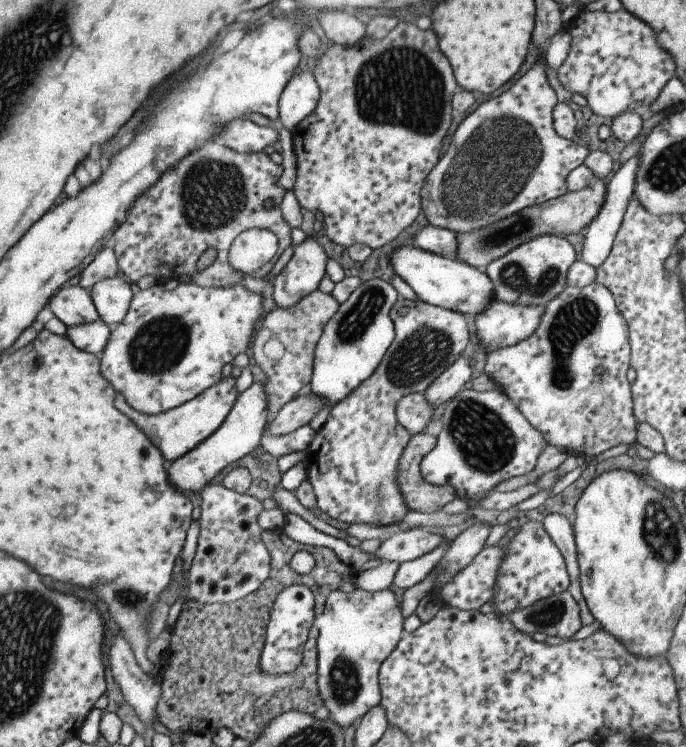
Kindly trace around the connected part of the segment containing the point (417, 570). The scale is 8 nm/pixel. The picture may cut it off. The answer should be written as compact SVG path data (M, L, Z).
M449 541L443 542L443 544L435 546L431 552L416 560L399 563L397 572L393 574L393 586L401 588L401 590L404 591L405 588L418 584L429 575L431 568L439 562L439 558L441 558L441 556L445 554L445 550L449 548L449 544Z

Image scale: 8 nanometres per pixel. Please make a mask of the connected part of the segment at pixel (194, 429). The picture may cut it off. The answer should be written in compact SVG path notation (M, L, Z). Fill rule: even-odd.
M222 376L221 380L217 380L215 384L205 388L203 392L192 400L157 415L136 412L129 404L125 403L123 396L120 396L119 392L115 392L114 400L115 408L119 412L123 412L143 432L143 435L151 440L151 444L155 444L159 448L163 460L168 465L193 450L195 446L198 446L213 434L230 412L237 396L235 378Z

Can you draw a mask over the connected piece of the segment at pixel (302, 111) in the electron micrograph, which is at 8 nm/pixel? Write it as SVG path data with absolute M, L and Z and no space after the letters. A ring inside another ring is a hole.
M309 71L293 74L278 100L281 126L290 133L315 110L319 100L319 88Z

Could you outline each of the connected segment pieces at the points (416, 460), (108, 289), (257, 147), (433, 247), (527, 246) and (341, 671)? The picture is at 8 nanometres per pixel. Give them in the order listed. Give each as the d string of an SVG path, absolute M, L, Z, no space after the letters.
M419 433L410 436L409 442L403 448L399 458L395 482L399 486L399 494L403 496L409 511L437 512L442 510L448 502L456 498L455 488L449 484L429 484L423 480L419 464L423 456L427 455L436 444L436 438L430 434Z
M117 276L97 282L89 296L99 319L108 328L125 318L132 298L131 286Z
M231 120L221 128L213 140L219 140L227 148L239 153L264 152L264 148L279 142L278 132L272 128L264 128L253 124L251 120Z
M425 224L423 228L417 228L413 234L413 244L416 248L431 252L450 259L455 259L455 234L446 229Z
M545 234L524 241L520 246L487 264L485 274L493 282L494 289L492 300L523 306L546 306L566 288L565 274L575 258L577 254L571 244L561 236Z
M389 589L365 592L331 592L325 598L323 614L317 624L316 686L321 706L327 709L329 720L345 730L380 705L377 672L383 660L391 654L404 631L400 606Z

